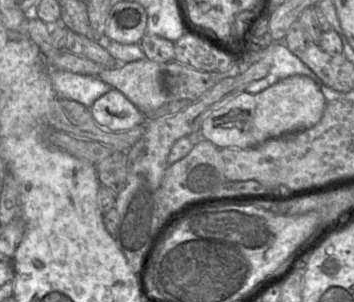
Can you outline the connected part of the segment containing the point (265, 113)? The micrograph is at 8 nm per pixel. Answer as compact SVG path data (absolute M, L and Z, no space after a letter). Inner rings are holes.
M292 75L258 93L242 91L225 97L205 117L200 134L218 148L253 148L271 138L313 127L326 105L325 96L310 77Z

